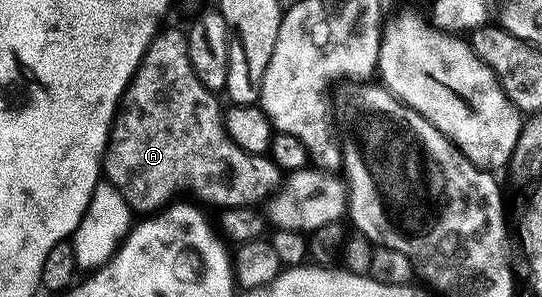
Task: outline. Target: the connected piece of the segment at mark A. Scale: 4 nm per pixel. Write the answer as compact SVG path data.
M182 27L166 28L156 32L151 39L151 45L119 102L119 111L115 113L107 139L107 151L103 154L101 172L106 183L114 186L135 214L154 214L167 207L174 197L171 195L179 187L189 188L198 201L204 205L216 204L219 210L262 205L279 191L284 173L271 161L270 155L250 156L229 138L223 125L224 109L219 108L220 97L197 78L193 62L189 62L186 31Z

